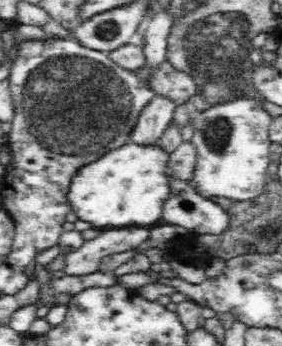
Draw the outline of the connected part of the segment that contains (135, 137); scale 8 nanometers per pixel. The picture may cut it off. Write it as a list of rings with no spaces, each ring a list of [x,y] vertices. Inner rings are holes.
[[[158,93],[140,111],[138,122],[132,130],[130,142],[138,144],[158,144],[159,138],[164,134],[172,116],[176,112],[176,101]]]

